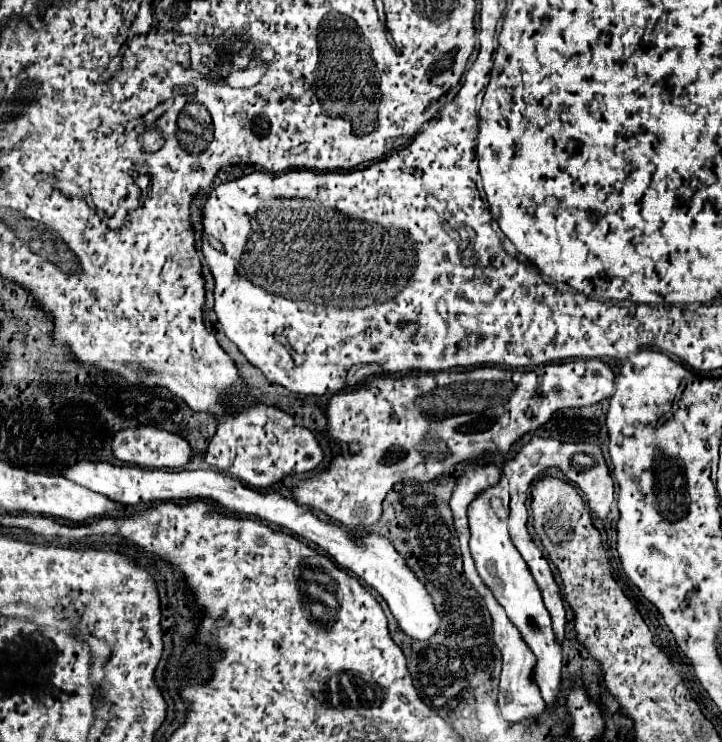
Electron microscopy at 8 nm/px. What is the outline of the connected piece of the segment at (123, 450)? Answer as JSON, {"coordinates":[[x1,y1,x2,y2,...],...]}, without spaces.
{"coordinates":[[140,426,140,428,120,430,114,436,112,450,114,450,114,456,118,460,126,462,126,464,134,464,134,466,140,466,140,468,157,469,179,469,180,466,190,462,190,452,192,452,188,442,182,436,172,434,168,430,154,428,154,426]]}

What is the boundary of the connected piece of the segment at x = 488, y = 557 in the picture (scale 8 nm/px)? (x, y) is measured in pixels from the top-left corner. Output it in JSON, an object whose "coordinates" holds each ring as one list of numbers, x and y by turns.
{"coordinates":[[502,476,500,484,496,488,486,490,480,494,470,506,468,506,468,518,470,518,470,552,476,562,476,570,484,584,490,588,494,598,500,602,500,606,506,610,506,616,514,626,518,626,524,642,536,656,536,666,532,672,532,680,536,682,546,706,554,710,558,706,558,692,562,684,562,652,560,646,554,640,554,632,550,626,550,614,542,602,540,590,522,560,520,552,514,548,506,520,508,520,508,480]]}

